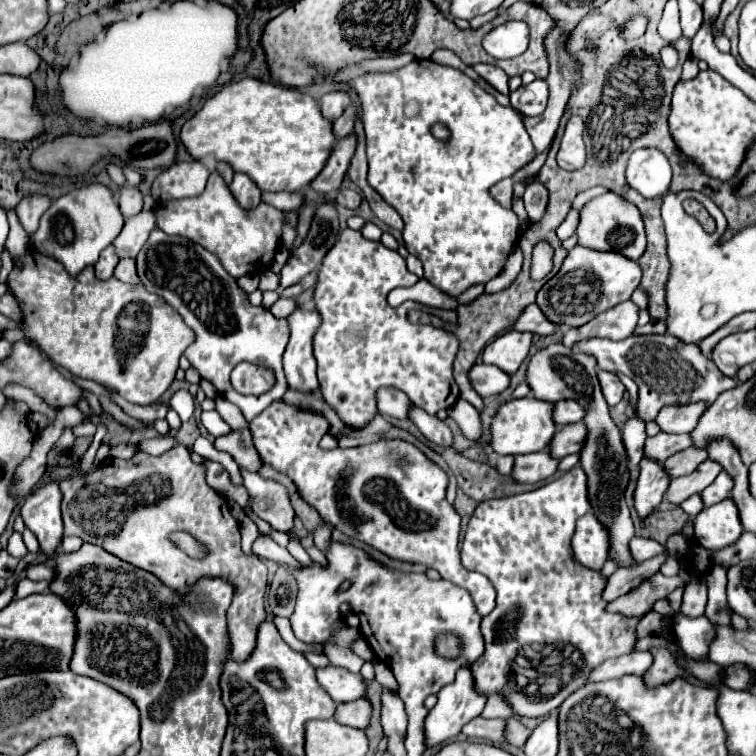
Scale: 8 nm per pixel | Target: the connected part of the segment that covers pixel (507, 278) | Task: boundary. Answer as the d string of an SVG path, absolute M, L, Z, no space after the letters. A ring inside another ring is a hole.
M514 246L514 250L510 252L510 256L508 256L504 268L502 268L502 272L500 272L496 278L492 278L492 280L486 284L486 288L488 288L490 292L506 290L506 288L516 280L516 276L520 274L520 270L522 270L522 254L520 254L520 248Z

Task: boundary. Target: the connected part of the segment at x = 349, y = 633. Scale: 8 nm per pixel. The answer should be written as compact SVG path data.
M346 626L346 628L340 628L340 630L334 634L334 638L330 638L330 640L326 642L324 652L326 652L326 656L328 656L328 660L330 660L332 666L346 668L346 670L350 670L350 672L354 672L354 674L360 672L364 660L358 658L356 654L352 654L350 648L348 648L358 636L360 636L358 630L350 630L350 628Z

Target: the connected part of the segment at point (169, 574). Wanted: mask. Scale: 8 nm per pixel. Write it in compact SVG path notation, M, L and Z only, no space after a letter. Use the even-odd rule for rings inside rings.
M178 444L176 448L168 450L166 454L152 456L142 451L137 451L131 459L131 464L125 464L122 459L112 459L111 464L100 466L94 472L94 480L86 482L86 476L74 476L60 482L62 488L62 520L64 520L64 534L66 536L78 536L84 542L102 546L110 554L118 556L120 560L138 566L142 570L148 570L150 574L156 574L164 586L172 588L178 598L190 596L190 592L196 590L198 580L202 578L224 578L234 588L232 604L226 612L228 616L228 634L232 642L232 660L244 662L248 660L248 654L256 648L256 630L260 622L266 620L264 610L264 594L266 594L266 566L260 562L256 554L244 554L240 548L240 526L238 522L230 522L230 516L224 516L224 496L212 490L206 484L206 466L194 464L190 458L190 452L186 446ZM160 476L162 486L146 486L148 478ZM174 532L186 532L196 538L196 542L206 546L204 558L190 558L184 554L172 540L170 534Z

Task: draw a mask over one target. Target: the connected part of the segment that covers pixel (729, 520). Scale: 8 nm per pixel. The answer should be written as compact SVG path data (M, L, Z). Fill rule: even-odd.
M730 498L704 508L694 518L694 540L710 552L734 544L742 532L744 530L738 518L738 508Z

